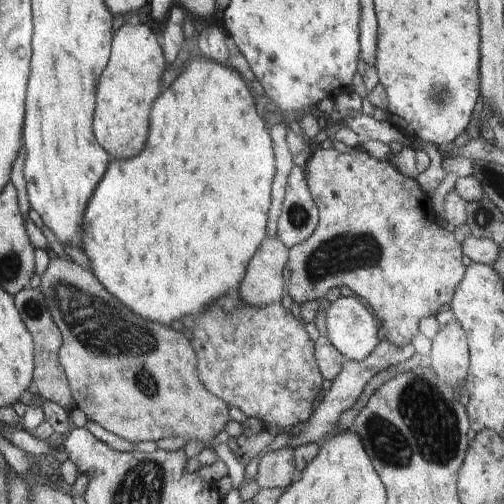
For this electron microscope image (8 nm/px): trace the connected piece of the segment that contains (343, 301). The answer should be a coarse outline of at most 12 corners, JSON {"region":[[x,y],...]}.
{"region":[[357,297],[326,311],[327,337],[346,360],[378,346],[379,325]]}

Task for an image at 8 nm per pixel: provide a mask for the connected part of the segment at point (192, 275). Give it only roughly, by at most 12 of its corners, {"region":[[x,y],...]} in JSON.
{"region":[[192,54],[81,220],[170,326],[240,288],[276,170],[244,80]]}

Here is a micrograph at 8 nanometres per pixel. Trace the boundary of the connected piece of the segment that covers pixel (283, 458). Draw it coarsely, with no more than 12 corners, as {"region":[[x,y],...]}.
{"region":[[293,449],[267,452],[259,463],[262,489],[289,487],[297,475]]}

